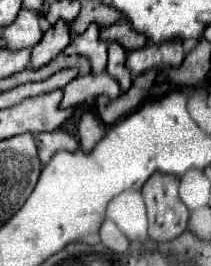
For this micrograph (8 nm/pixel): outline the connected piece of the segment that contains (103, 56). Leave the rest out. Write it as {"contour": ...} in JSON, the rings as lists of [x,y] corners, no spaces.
{"contour":[[[89,25],[83,35],[73,37],[65,47],[63,55],[81,55],[87,57],[91,65],[91,75],[99,75],[107,65],[107,43],[99,41],[99,25]]]}

